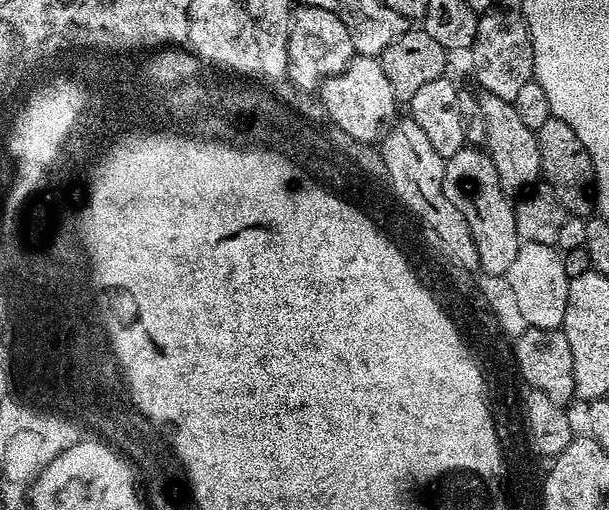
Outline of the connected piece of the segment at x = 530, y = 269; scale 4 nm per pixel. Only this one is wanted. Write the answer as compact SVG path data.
M525 241L518 247L516 259L506 275L520 317L540 329L555 331L561 327L564 310L567 309L567 296L570 277L564 270L563 255L553 246L544 243Z

